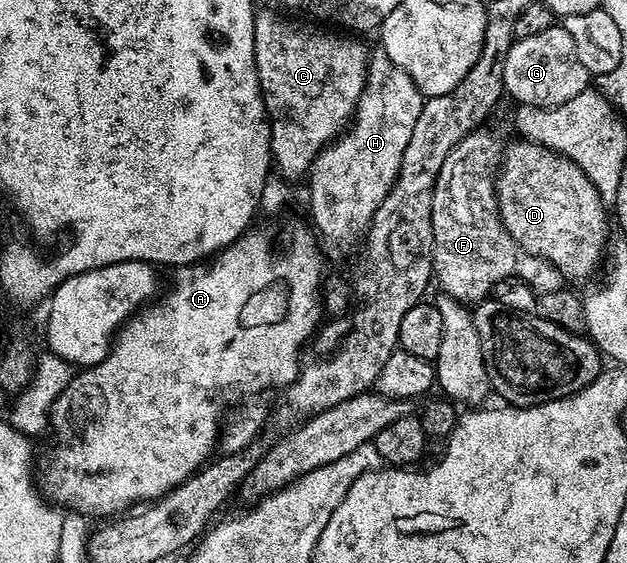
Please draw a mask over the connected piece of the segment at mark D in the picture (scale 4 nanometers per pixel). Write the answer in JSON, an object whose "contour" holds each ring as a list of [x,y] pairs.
{"contour":[[[516,140],[511,148],[509,145],[503,151],[500,167],[496,172],[498,212],[503,226],[528,255],[536,255],[551,263],[560,272],[563,281],[588,279],[597,270],[598,263],[604,260],[604,253],[608,248],[607,205],[603,203],[598,189],[585,176],[580,166],[569,158],[530,140]]]}

